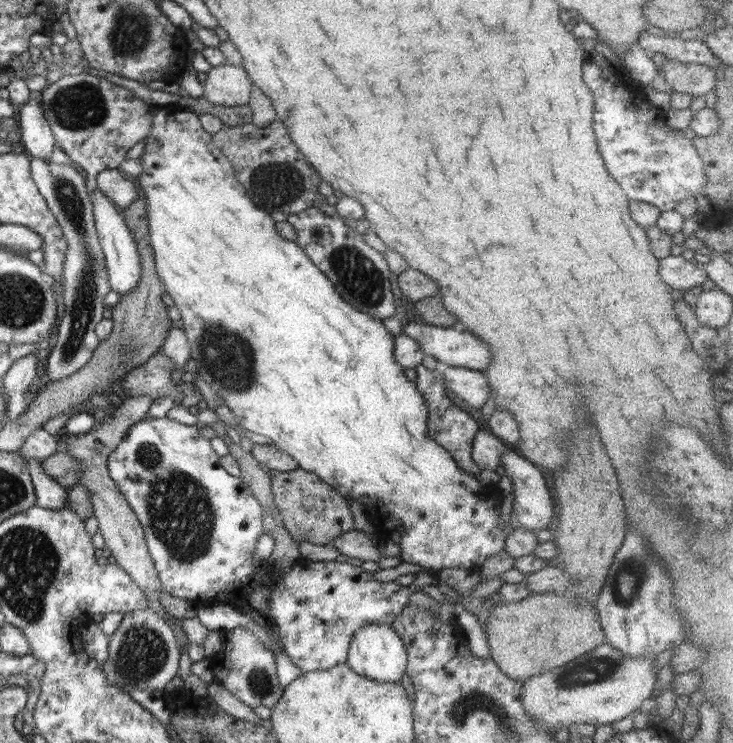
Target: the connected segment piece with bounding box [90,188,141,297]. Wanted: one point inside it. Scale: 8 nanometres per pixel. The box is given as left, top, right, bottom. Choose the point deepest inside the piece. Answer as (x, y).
(118, 245)

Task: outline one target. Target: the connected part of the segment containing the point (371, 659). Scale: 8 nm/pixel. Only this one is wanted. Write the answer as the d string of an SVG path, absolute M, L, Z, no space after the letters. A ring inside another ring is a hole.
M369 624L353 636L345 664L358 675L378 683L401 681L407 668L407 648L391 624Z

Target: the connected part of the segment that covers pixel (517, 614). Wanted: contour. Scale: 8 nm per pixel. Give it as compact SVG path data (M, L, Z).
M531 593L519 601L496 602L486 619L485 635L490 659L506 676L522 682L606 643L594 602L583 604L573 596L554 593Z

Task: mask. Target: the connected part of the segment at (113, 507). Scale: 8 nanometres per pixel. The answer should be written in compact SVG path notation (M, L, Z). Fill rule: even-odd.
M149 396L129 397L114 406L105 420L96 423L86 434L70 435L58 439L59 450L63 449L74 459L80 461L82 472L77 474L77 482L83 484L90 495L93 516L98 521L99 533L105 540L105 546L112 551L116 558L116 567L123 568L134 582L147 594L150 599L157 600L157 592L161 590L160 579L155 571L154 561L150 556L142 523L130 508L125 496L118 485L112 480L107 468L107 461L111 452L122 442L128 429L139 420L148 418L148 412L153 399Z

